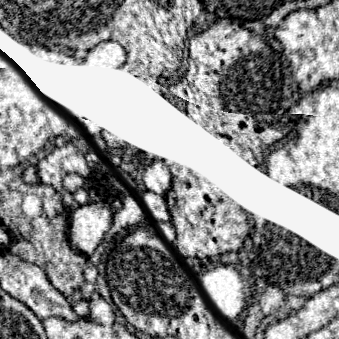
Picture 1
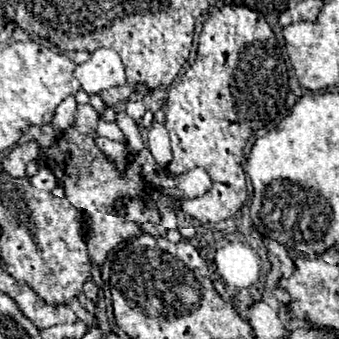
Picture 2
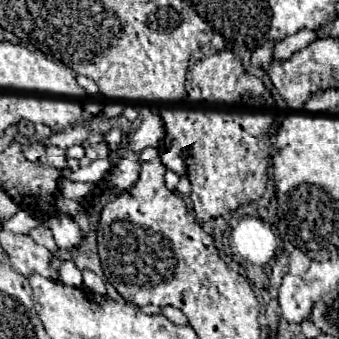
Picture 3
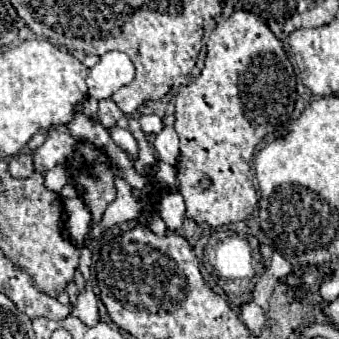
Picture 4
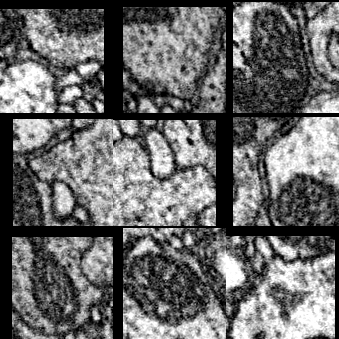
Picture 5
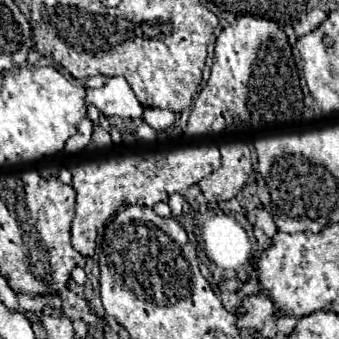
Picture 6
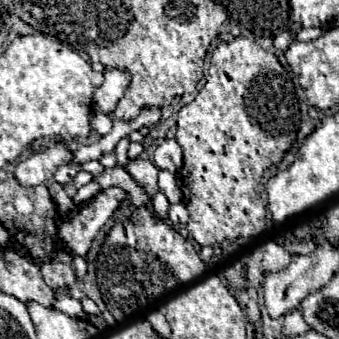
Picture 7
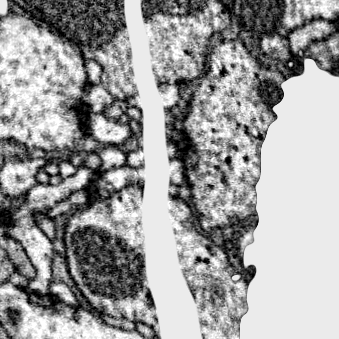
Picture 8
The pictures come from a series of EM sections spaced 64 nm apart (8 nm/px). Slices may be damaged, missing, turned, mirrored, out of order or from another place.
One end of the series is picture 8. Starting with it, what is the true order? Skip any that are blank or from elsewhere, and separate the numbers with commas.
8, 3, 7, 1, 4, 2, 6, 5

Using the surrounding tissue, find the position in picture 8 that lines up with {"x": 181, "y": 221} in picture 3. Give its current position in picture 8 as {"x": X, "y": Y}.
{"x": 185, "y": 231}

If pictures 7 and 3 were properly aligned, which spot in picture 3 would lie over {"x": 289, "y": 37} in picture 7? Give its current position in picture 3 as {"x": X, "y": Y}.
{"x": 273, "y": 45}

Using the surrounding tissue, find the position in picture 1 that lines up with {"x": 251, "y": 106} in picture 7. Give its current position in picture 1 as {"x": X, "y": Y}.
{"x": 228, "y": 99}

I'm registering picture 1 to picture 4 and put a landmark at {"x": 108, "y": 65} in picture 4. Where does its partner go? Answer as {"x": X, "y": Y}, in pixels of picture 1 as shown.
{"x": 98, "y": 53}

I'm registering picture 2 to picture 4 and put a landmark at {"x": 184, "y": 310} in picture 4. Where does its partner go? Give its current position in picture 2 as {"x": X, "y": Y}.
{"x": 193, "y": 313}

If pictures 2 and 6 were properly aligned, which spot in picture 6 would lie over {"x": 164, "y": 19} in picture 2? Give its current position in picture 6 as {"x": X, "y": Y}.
{"x": 176, "y": 42}

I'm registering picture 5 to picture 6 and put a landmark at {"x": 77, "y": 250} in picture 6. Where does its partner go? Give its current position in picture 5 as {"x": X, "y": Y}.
{"x": 91, "y": 279}

